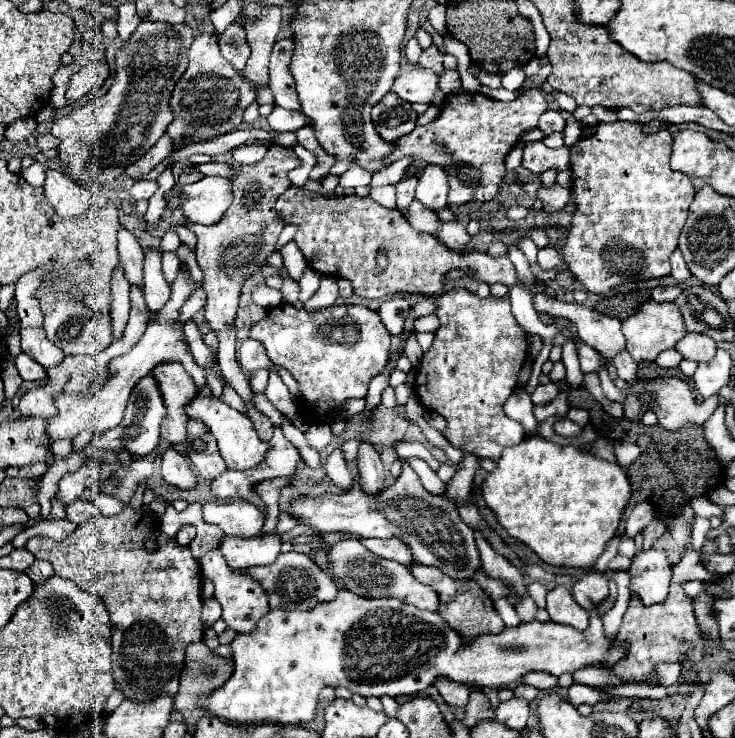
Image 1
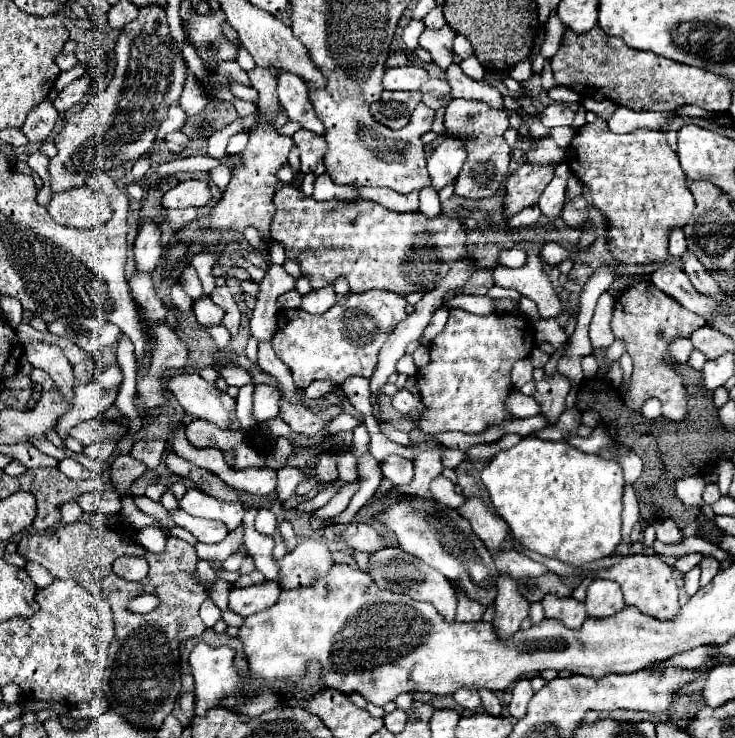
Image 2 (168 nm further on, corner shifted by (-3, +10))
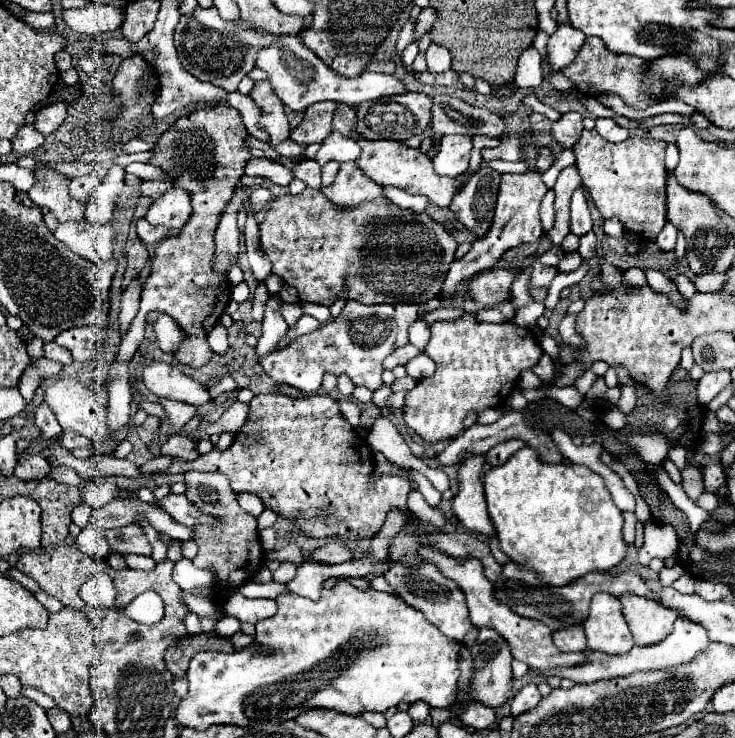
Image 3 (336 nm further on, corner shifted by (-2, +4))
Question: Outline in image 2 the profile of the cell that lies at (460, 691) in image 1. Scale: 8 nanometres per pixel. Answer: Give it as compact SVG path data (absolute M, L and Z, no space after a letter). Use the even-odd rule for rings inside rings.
M462 688L454 694L454 700L464 708L464 710L470 710L470 712L476 712L480 708L480 696L478 696L478 690L474 688Z

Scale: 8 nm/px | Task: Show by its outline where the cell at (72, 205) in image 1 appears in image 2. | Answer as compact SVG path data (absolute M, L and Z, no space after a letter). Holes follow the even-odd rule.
M88 186L60 192L52 198L48 212L54 222L78 230L98 228L110 222L112 218L112 206L106 196L92 192Z

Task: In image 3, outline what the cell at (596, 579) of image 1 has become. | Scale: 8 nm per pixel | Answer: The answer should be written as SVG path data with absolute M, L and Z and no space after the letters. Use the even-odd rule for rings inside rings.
M607 592L593 596L583 628L587 634L587 648L591 650L621 654L633 646L633 636L621 614L621 604Z

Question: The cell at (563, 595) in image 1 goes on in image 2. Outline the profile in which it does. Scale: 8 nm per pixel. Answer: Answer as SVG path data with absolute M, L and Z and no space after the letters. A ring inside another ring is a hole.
M548 594L542 600L542 606L544 606L546 618L556 618L566 628L572 628L572 630L578 630L582 626L582 622L586 620L584 604L574 598L556 598L556 596Z

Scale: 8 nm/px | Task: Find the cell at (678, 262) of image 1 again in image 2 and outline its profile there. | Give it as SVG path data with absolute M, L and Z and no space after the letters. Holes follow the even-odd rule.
M680 228L670 230L670 238L668 238L668 250L674 258L680 258L686 252L686 238L684 232Z

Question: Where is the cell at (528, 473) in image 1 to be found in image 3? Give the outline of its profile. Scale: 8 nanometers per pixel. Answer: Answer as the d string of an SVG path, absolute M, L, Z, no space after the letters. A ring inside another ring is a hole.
M525 446L519 452L515 452L505 464L489 468L485 472L485 476L483 476L483 486L485 486L485 498L487 498L489 516L491 516L491 522L493 522L495 530L497 530L497 538L501 542L503 552L507 552L507 556L513 562L537 570L547 584L569 584L569 580L577 580L577 578L585 576L587 572L593 572L593 570L609 570L615 564L619 564L623 560L625 552L627 552L627 544L623 542L623 534L621 534L621 528L623 528L623 512L613 504L611 494L607 492L603 478L599 474L595 474L593 470L585 468L585 466L579 466L579 464L547 464L547 462L541 462L539 460L539 456L537 456L537 452L533 448Z

